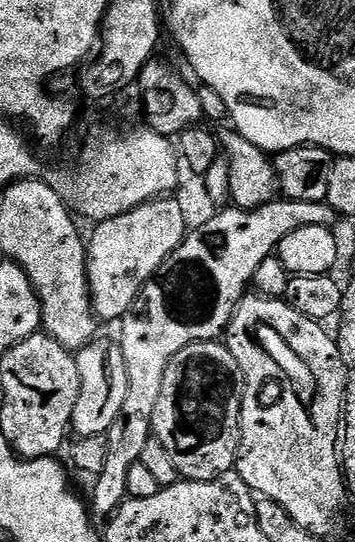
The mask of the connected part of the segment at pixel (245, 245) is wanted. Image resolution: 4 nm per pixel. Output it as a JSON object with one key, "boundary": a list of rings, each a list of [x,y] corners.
{"boundary":[[[279,196],[264,206],[258,206],[252,210],[238,208],[220,210],[223,210],[220,214],[213,215],[208,222],[201,223],[196,230],[194,227],[188,233],[180,246],[163,261],[158,272],[145,283],[139,292],[139,297],[135,299],[133,309],[124,314],[121,319],[123,335],[118,335],[117,341],[125,356],[127,391],[125,404],[121,404],[121,412],[117,412],[117,420],[113,420],[113,424],[107,429],[105,464],[94,479],[95,487],[91,490],[91,498],[89,497],[89,510],[96,519],[110,519],[127,498],[129,468],[133,468],[133,464],[139,462],[141,452],[145,452],[145,444],[149,444],[149,440],[153,437],[151,421],[153,412],[157,412],[157,396],[161,396],[161,380],[165,376],[167,361],[177,352],[181,352],[181,348],[194,342],[214,342],[226,331],[236,308],[255,281],[258,266],[276,253],[281,240],[285,240],[289,232],[297,232],[297,228],[321,228],[322,226],[331,228],[337,221],[335,210],[325,200],[314,202]]]}

